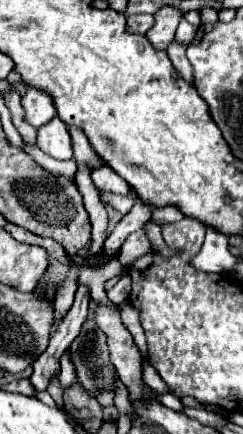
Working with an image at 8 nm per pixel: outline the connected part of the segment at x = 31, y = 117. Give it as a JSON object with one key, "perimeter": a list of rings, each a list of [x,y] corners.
{"perimeter":[[[33,87],[23,97],[23,109],[25,109],[25,121],[35,129],[39,129],[57,115],[51,97]]]}

